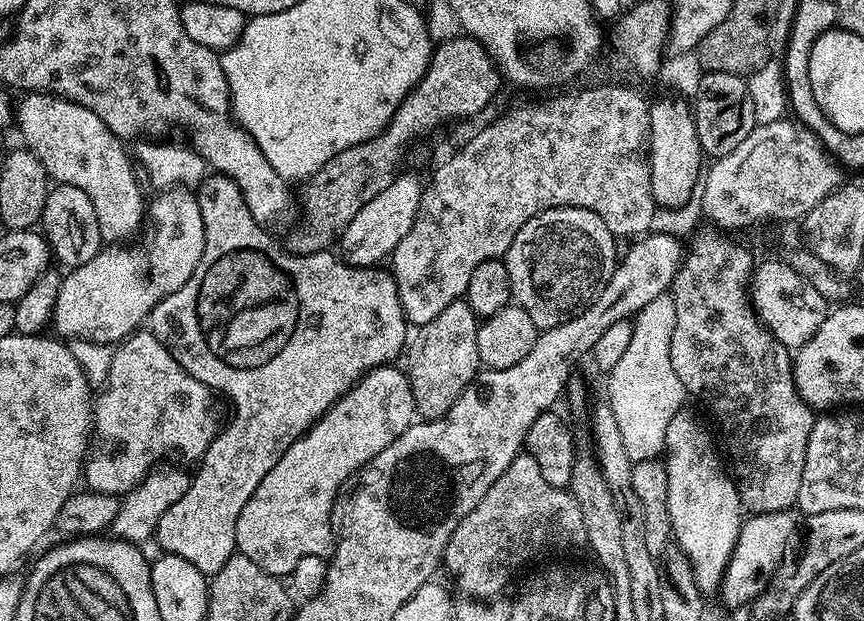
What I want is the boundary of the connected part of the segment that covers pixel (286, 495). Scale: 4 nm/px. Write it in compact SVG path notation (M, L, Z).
M385 366L383 368L369 368L354 387L348 391L345 396L341 396L339 400L332 403L332 407L327 412L320 415L319 420L304 433L299 436L292 445L286 450L286 454L282 454L282 458L275 464L266 474L266 478L262 478L262 482L258 482L258 490L254 490L254 494L250 494L250 502L246 502L246 506L242 506L242 514L238 514L238 526L236 527L236 550L237 553L246 558L250 558L250 562L258 562L258 566L262 566L262 570L266 570L271 576L279 576L281 578L291 577L292 571L302 558L308 555L327 557L334 548L334 516L331 516L332 507L336 504L336 495L340 492L340 487L344 483L351 481L353 477L359 473L364 465L369 464L378 454L382 454L382 450L386 450L386 446L390 446L398 437L403 434L407 428L417 419L416 399L414 398L414 390L412 383L408 380L407 371L396 369L396 366Z

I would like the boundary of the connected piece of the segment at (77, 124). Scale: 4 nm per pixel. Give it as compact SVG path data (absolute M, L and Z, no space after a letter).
M28 90L21 96L24 97L18 100L14 108L14 124L15 127L20 127L20 132L24 135L23 143L36 155L38 162L42 162L42 166L56 184L78 186L78 190L82 190L88 195L90 202L94 202L94 212L98 214L98 224L105 242L128 242L139 230L140 223L143 220L145 223L146 200L144 204L140 184L136 181L137 169L130 152L124 149L125 141L114 135L106 126L106 122L102 122L102 118L94 114L94 110L86 110L86 106L78 102L39 90Z

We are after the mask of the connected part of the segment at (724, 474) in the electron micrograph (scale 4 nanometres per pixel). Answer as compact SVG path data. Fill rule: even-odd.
M681 409L666 428L664 463L667 466L671 526L673 539L677 546L679 544L679 551L691 563L692 573L701 593L714 594L719 591L734 546L737 544L738 534L744 521L744 507L740 501L740 492L737 490L735 479L725 469L724 471L721 469L722 462L724 463L721 451L719 454L709 432L689 410Z

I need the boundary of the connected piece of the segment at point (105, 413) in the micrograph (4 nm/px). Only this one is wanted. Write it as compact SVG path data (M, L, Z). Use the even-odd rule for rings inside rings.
M137 330L115 345L110 362L108 380L94 400L94 432L116 452L100 452L96 460L89 459L82 473L87 491L123 497L137 488L161 463L163 456L177 452L184 460L199 462L216 438L216 412L212 409L213 389L194 378L172 356L151 330Z

